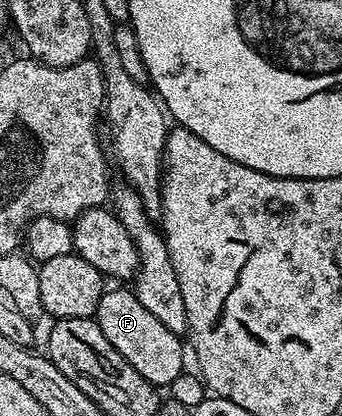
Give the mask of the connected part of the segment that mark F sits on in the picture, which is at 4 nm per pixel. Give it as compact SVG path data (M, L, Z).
M108 288L101 295L101 303L97 303L94 321L101 327L101 331L105 331L105 339L109 339L109 343L113 343L113 347L117 347L120 355L135 368L137 375L144 377L153 386L170 387L173 379L177 379L177 375L181 375L185 371L185 365L183 365L183 349L185 353L185 345L184 342L183 345L179 342L182 341L180 334L169 331L169 327L165 327L165 323L160 323L145 308L145 303L141 303L141 299L135 297L134 292L130 288L115 288L119 289Z

